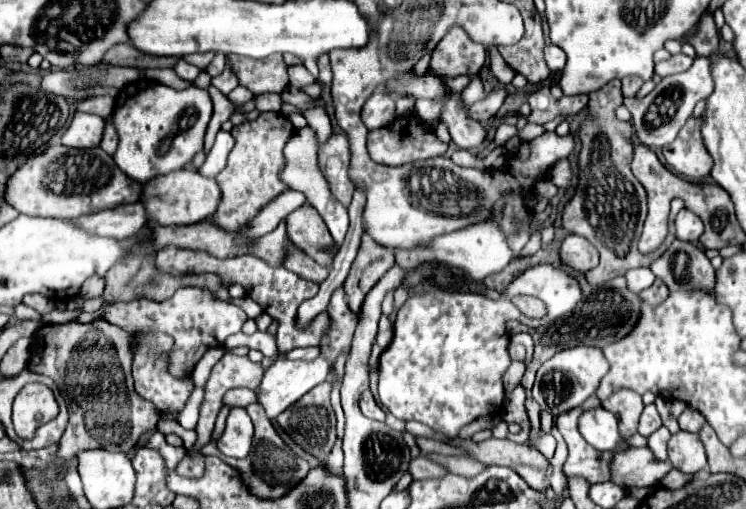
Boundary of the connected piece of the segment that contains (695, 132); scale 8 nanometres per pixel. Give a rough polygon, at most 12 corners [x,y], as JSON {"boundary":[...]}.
{"boundary":[[690,117],[662,155],[690,183],[710,175],[712,159]]}

